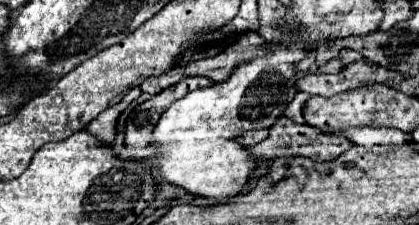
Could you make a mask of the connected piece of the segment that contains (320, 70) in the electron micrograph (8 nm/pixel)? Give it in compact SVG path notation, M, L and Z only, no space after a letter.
M336 56L336 58L332 58L330 62L326 62L324 66L318 66L316 70L312 70L312 72L308 72L308 74L338 74L338 72L342 72L344 70L344 66L342 66L342 62L340 62L340 56Z

